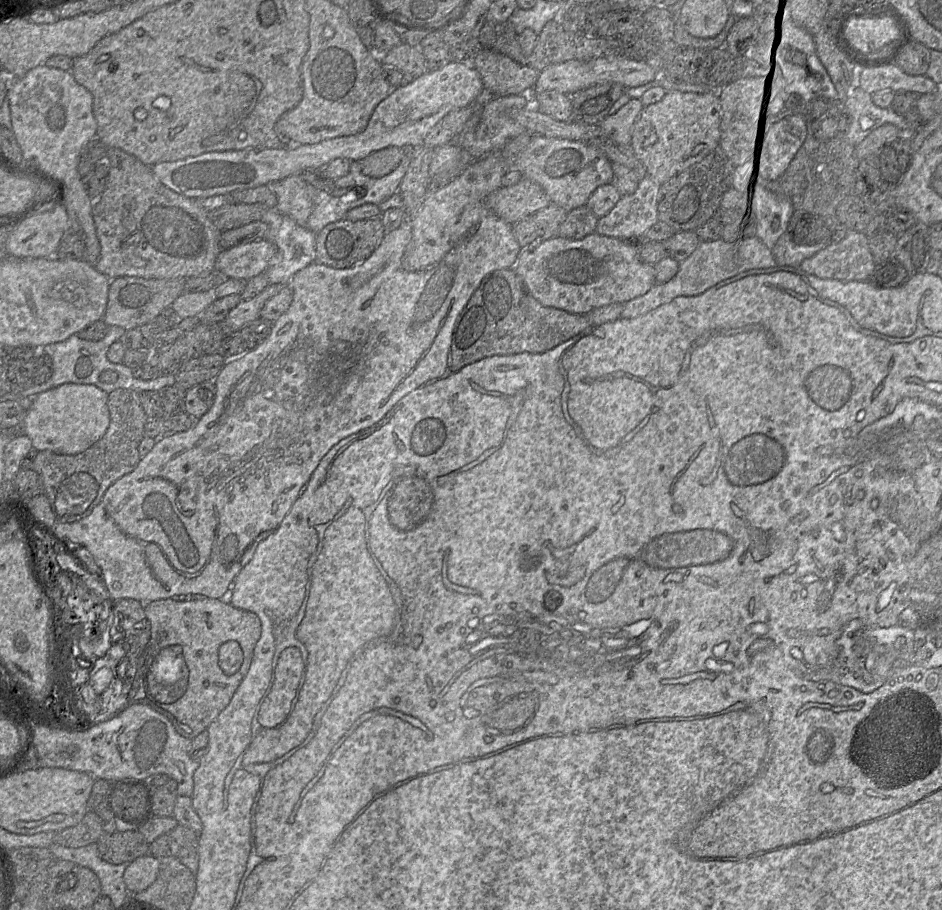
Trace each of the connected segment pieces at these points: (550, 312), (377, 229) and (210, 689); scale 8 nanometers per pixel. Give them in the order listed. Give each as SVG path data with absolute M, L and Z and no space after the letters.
M514 268L499 269L484 277L460 313L448 359L448 373L494 355L543 353L584 331L592 324L584 314L544 306L527 292Z
M380 217L350 221L341 219L325 226L316 235L316 261L338 268L350 268L369 258L379 247L386 231Z
M169 598L144 605L150 640L143 652L133 660L129 701L153 707L171 721L180 735L194 739L207 730L226 708L246 676L262 633L261 621L255 613L236 608L220 599L184 601Z

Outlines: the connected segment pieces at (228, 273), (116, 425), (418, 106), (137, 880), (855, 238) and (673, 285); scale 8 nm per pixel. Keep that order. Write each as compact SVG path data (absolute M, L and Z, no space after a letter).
M266 239L223 249L215 262L215 272L226 277L247 281L263 274L277 247Z
M123 388L115 389L108 394L107 406L110 414L108 429L85 451L76 455L57 454L49 450L33 453L33 470L42 480L43 493L47 496L57 521L75 522L88 516L102 502L107 489L118 479L132 472L140 460L138 446L144 438L148 417L142 408L139 393Z
M447 62L443 67L426 71L392 93L375 108L367 127L360 133L327 139L296 148L242 149L212 151L198 156L161 162L151 167L163 185L178 194L202 201L228 198L234 191L271 185L304 170L322 170L338 158L361 161L387 147L420 147L432 128L449 112L473 105L484 91L480 74L471 62Z
M148 853L130 862L124 873L128 892L139 893L147 889L157 878L159 859Z
M848 232L839 242L805 260L800 268L821 279L867 281L876 267L868 240L863 232Z
M746 239L701 241L696 250L685 260L679 262L679 270L674 278L655 284L647 293L623 303L620 318L634 318L647 314L663 304L681 296L696 296L715 285L744 272L769 269L777 265L773 251L761 242L749 242Z

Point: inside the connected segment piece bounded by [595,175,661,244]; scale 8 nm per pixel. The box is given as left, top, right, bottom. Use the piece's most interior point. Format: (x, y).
(633, 214)

